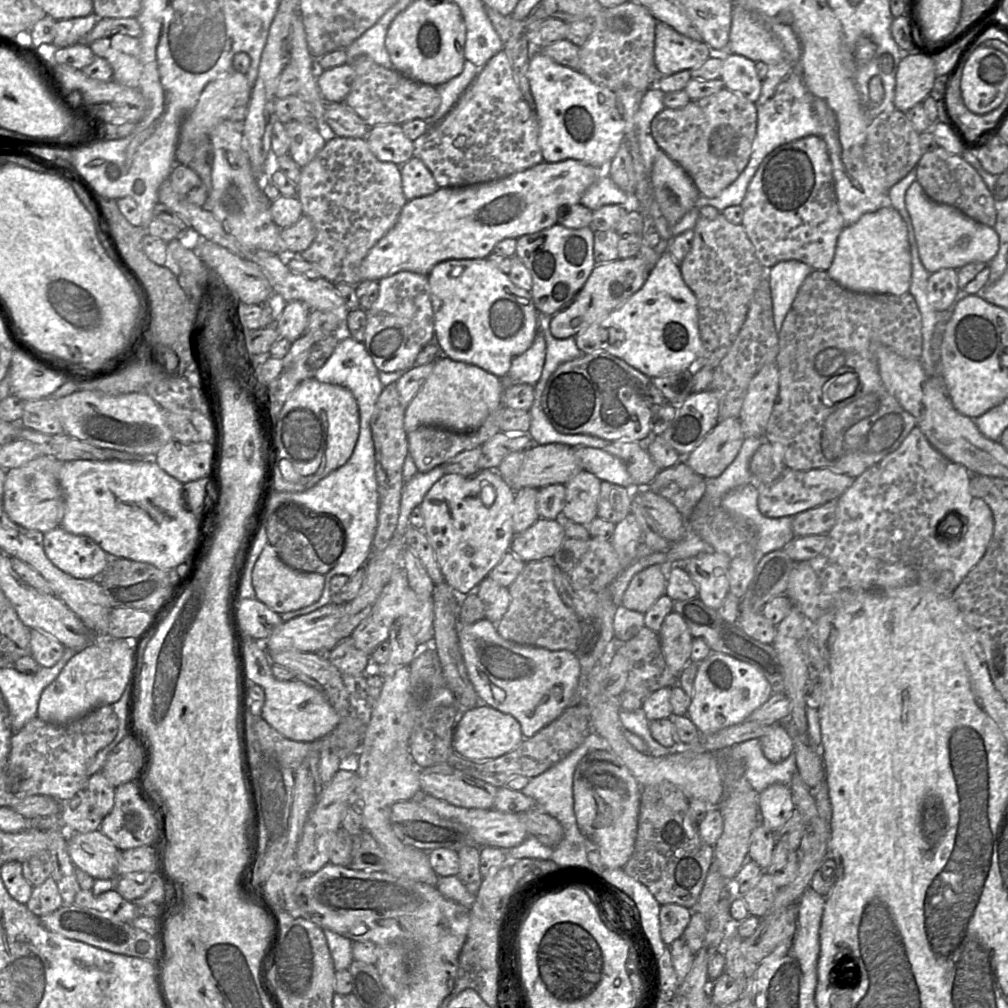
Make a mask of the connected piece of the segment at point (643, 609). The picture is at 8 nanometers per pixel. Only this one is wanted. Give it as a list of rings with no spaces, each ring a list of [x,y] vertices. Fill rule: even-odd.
[[[660,564],[651,565],[636,573],[622,599],[622,605],[645,614],[666,591],[666,576]]]

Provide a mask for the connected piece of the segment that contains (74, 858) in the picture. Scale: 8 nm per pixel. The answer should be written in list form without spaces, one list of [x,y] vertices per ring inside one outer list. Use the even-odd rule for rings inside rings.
[[[99,830],[68,834],[67,852],[74,866],[93,879],[117,879],[121,851]]]

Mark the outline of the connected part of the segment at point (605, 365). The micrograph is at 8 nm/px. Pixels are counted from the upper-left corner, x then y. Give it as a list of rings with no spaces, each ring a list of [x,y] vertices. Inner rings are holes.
[[[595,350],[558,366],[551,374],[541,397],[541,405],[551,424],[566,434],[588,434],[610,442],[632,440],[645,444],[654,435],[651,433],[653,414],[668,403],[652,379],[624,360],[605,350]]]

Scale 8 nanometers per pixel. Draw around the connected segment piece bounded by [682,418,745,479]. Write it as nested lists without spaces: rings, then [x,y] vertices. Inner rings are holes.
[[[739,418],[719,420],[701,443],[682,458],[705,479],[717,477],[735,459],[744,438]]]

